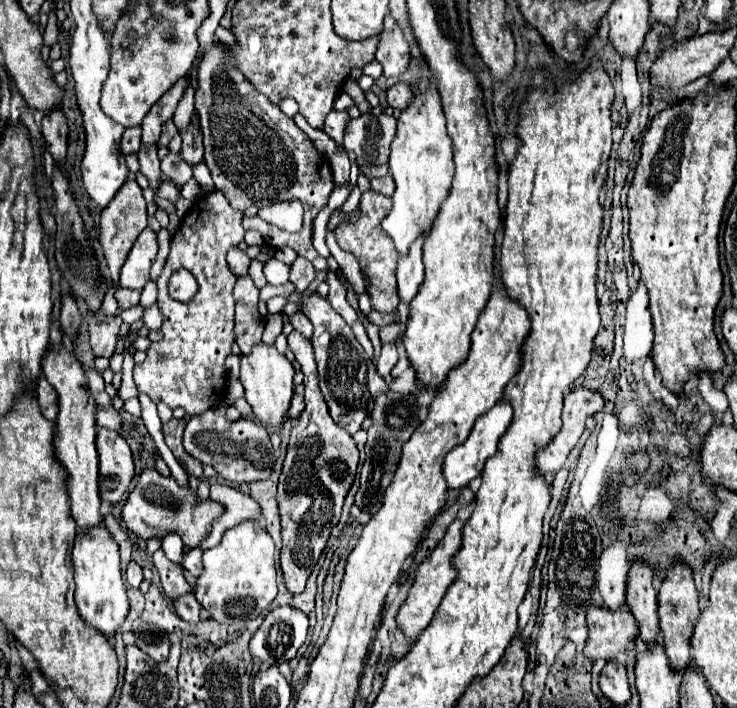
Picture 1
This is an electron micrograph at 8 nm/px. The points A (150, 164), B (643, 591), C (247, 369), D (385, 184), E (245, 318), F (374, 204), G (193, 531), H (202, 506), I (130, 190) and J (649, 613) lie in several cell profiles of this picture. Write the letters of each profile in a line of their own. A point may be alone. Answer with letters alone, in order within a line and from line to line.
A
B J
C
D
E
F
G H
I

